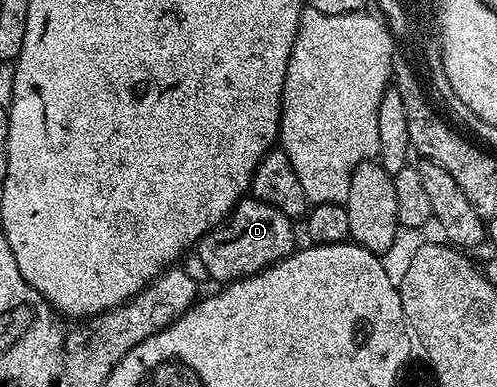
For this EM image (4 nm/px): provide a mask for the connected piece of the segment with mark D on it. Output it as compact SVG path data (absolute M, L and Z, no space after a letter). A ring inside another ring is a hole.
M244 199L228 213L219 225L214 225L197 242L197 254L212 282L230 283L251 277L262 269L275 265L282 257L295 252L295 229L292 218L264 201Z

